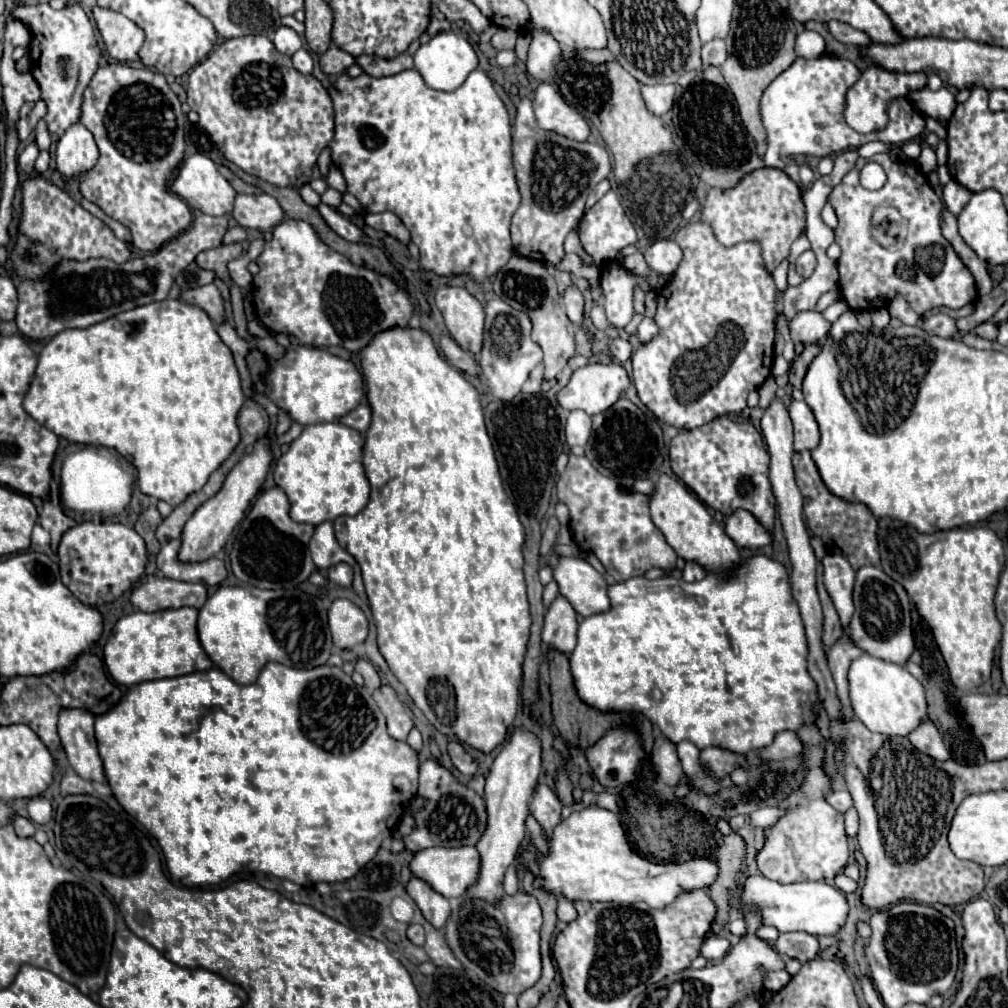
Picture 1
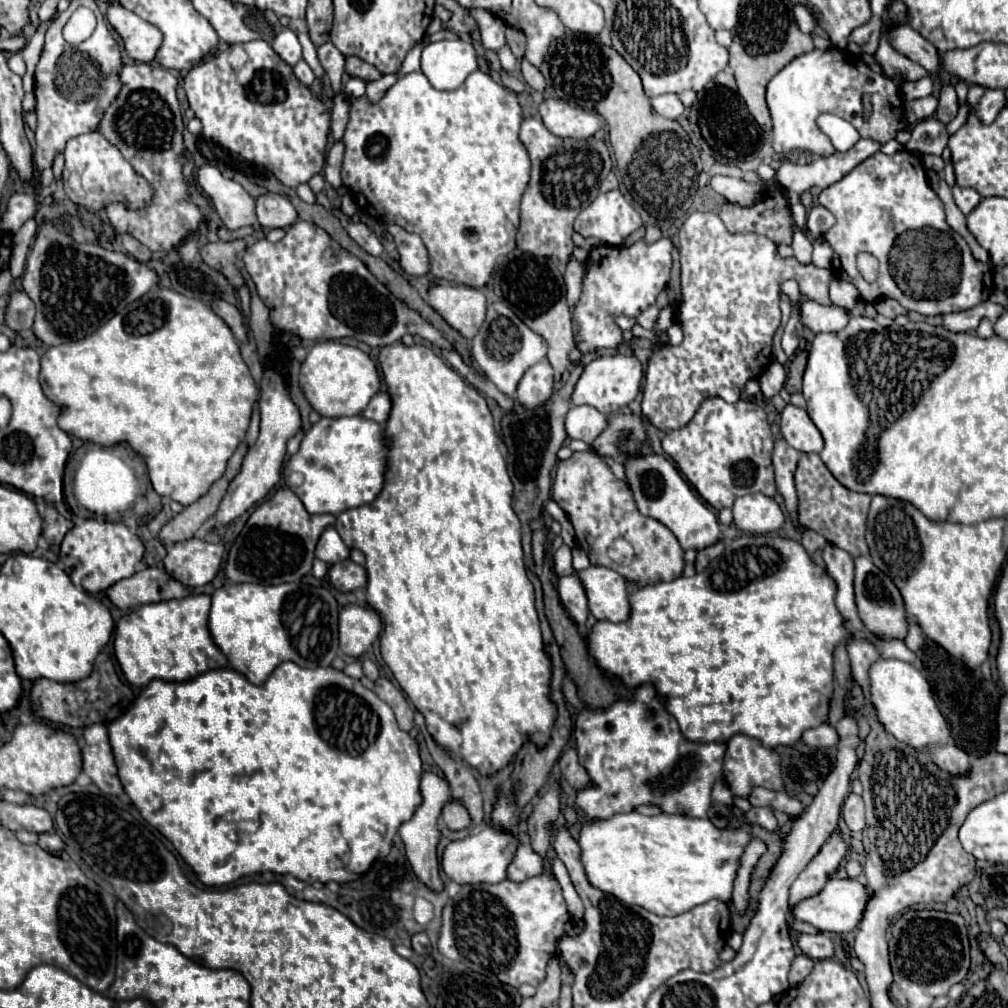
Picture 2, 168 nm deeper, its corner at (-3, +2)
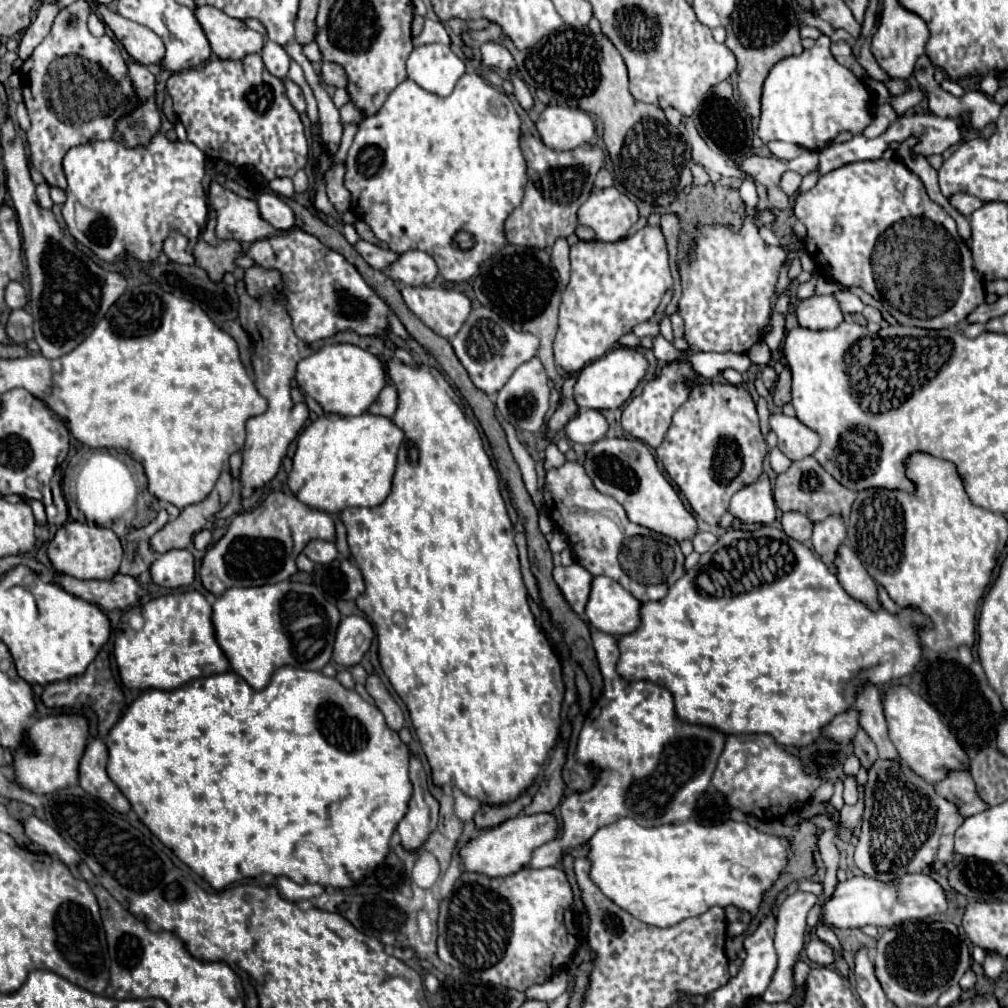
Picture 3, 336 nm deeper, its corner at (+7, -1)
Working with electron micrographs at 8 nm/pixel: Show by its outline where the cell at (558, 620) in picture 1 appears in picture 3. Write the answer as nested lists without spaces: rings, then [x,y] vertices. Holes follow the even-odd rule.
[[[572,563],[568,567],[558,565],[554,569],[554,579],[558,587],[562,589],[566,601],[572,605],[572,609],[580,617],[584,617],[584,607],[590,597],[590,585],[592,585],[594,575],[588,573],[580,563]]]

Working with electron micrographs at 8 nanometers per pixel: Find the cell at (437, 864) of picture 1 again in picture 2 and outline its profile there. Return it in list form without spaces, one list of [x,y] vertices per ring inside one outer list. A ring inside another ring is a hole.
[[[488,826],[484,832],[466,836],[462,840],[454,840],[444,848],[442,854],[442,870],[448,876],[448,880],[464,886],[464,884],[482,884],[482,882],[502,882],[506,878],[506,866],[510,864],[510,858],[514,856],[514,850],[518,846],[518,838],[514,834],[508,834],[504,830]]]

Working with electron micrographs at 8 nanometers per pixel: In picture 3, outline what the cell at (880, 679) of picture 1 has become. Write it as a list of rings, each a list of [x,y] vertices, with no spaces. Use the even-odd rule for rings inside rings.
[[[906,685],[886,687],[884,695],[884,715],[888,721],[890,741],[894,743],[900,759],[922,779],[928,783],[936,783],[944,779],[950,771],[970,769],[970,759],[958,739],[950,733],[950,729],[940,721],[940,715],[934,707],[930,707],[920,695],[912,693]]]

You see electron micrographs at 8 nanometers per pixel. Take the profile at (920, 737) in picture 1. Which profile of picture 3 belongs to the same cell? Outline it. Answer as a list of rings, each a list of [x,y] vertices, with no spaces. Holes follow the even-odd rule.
[[[956,771],[956,773],[948,773],[946,779],[938,781],[934,785],[936,793],[944,799],[948,799],[950,803],[954,803],[960,811],[960,815],[966,819],[966,817],[972,817],[976,813],[982,813],[986,811],[990,805],[984,803],[978,793],[976,793],[976,785],[974,785],[974,779],[968,771]]]

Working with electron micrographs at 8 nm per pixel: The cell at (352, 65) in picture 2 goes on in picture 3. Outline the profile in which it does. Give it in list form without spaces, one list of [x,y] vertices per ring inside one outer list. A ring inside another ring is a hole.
[[[322,63],[320,79],[324,85],[334,85],[334,87],[346,87],[346,83],[348,83],[348,79],[344,77],[344,69],[340,69],[340,65],[332,65],[332,63]]]

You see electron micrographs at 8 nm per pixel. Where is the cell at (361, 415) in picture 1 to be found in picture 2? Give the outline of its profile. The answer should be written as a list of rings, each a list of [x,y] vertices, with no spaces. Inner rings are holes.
[[[382,390],[370,400],[370,404],[362,412],[362,416],[368,418],[368,420],[374,420],[378,424],[384,424],[386,418],[388,418],[388,412],[390,412],[390,396],[388,396],[386,390]]]

